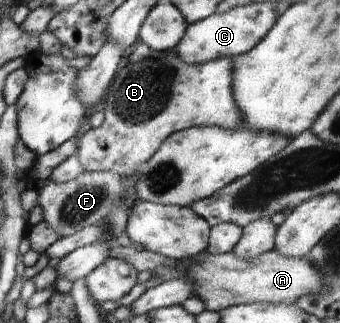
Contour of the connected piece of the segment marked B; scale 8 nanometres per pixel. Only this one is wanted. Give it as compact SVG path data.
M138 42L123 59L122 66L106 89L105 119L100 126L82 130L76 156L84 171L116 172L130 178L156 153L172 133L190 127L242 126L243 116L233 93L233 57L189 65L170 49L158 52Z

